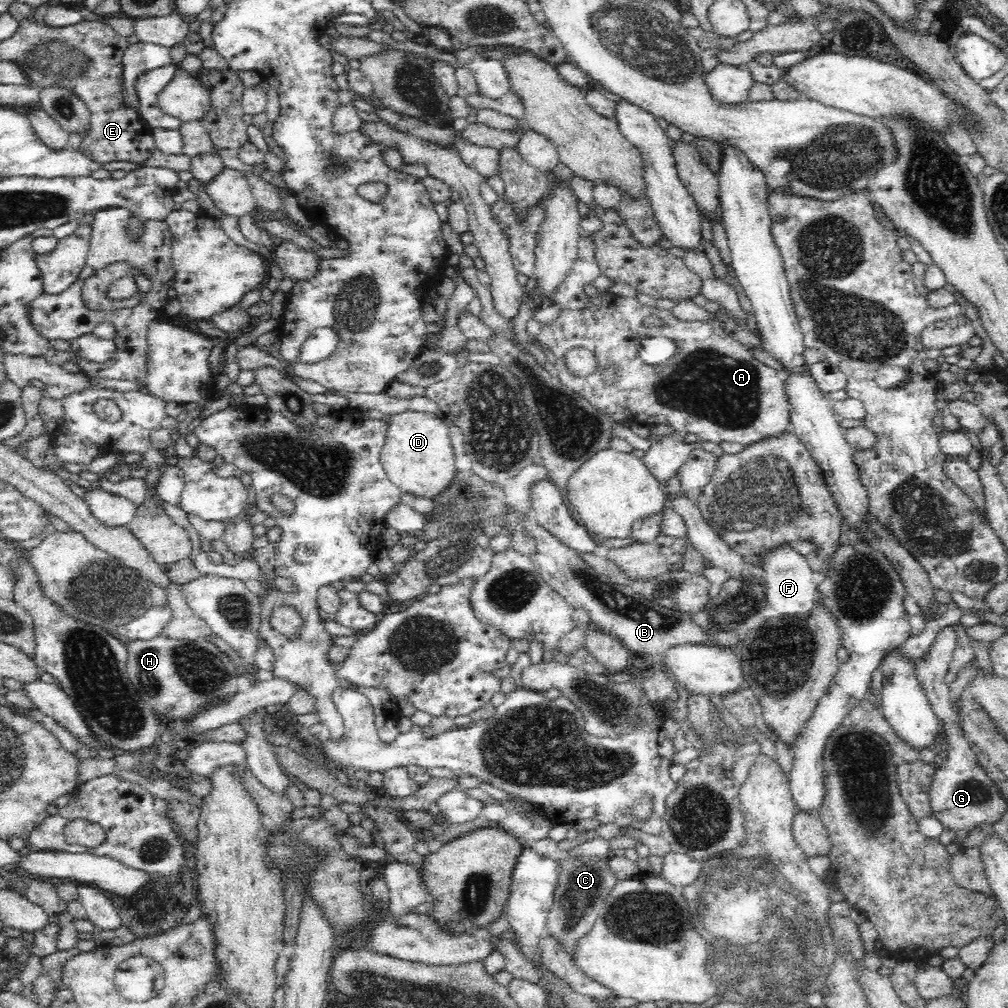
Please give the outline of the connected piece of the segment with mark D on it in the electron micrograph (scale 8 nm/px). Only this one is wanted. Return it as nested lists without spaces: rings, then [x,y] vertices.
[[[416,412],[392,415],[381,463],[390,482],[402,492],[434,503],[454,484],[456,472],[450,432],[436,416]]]

